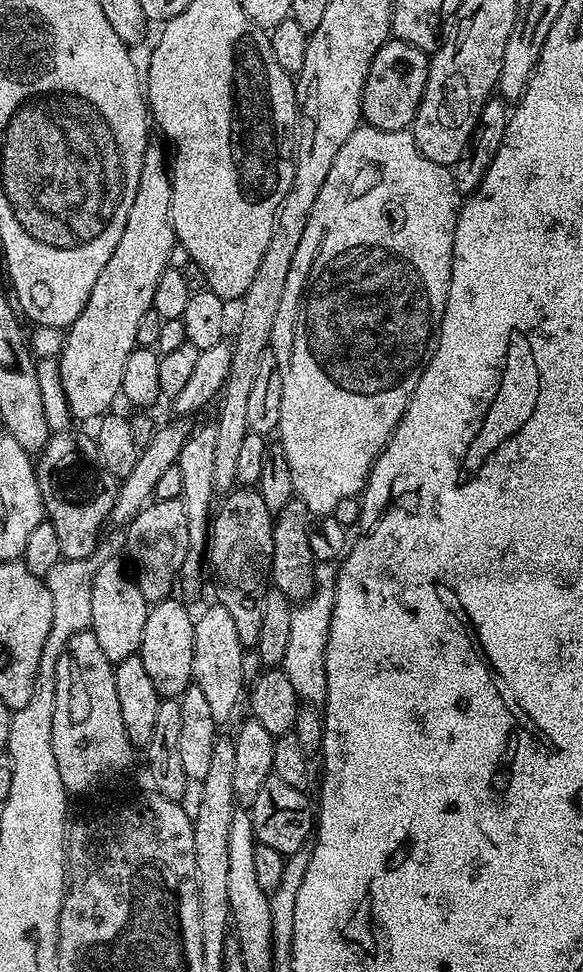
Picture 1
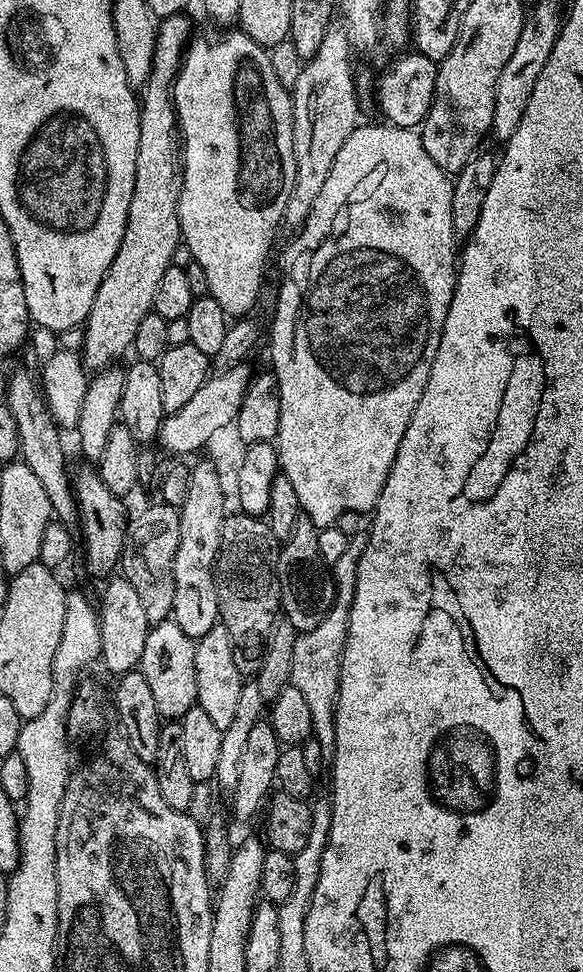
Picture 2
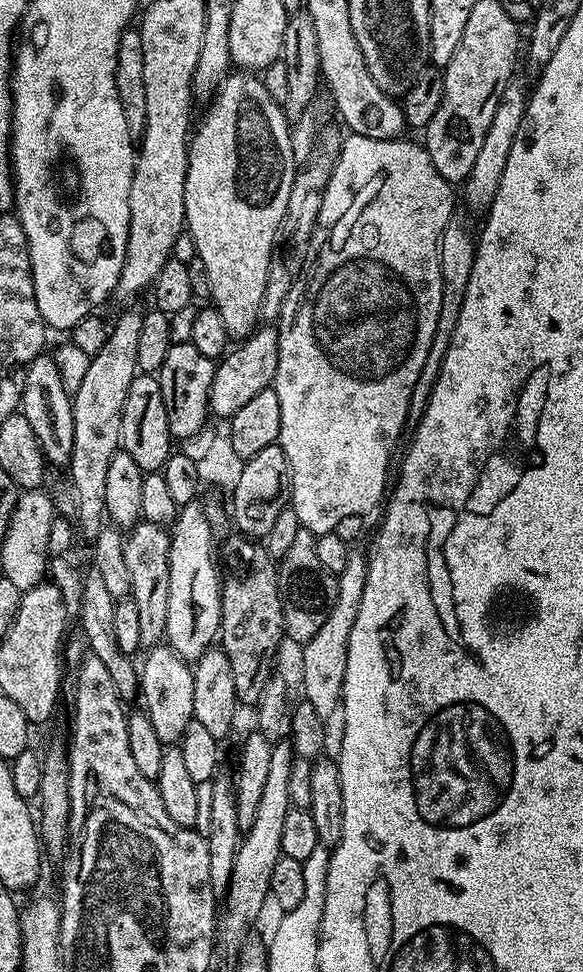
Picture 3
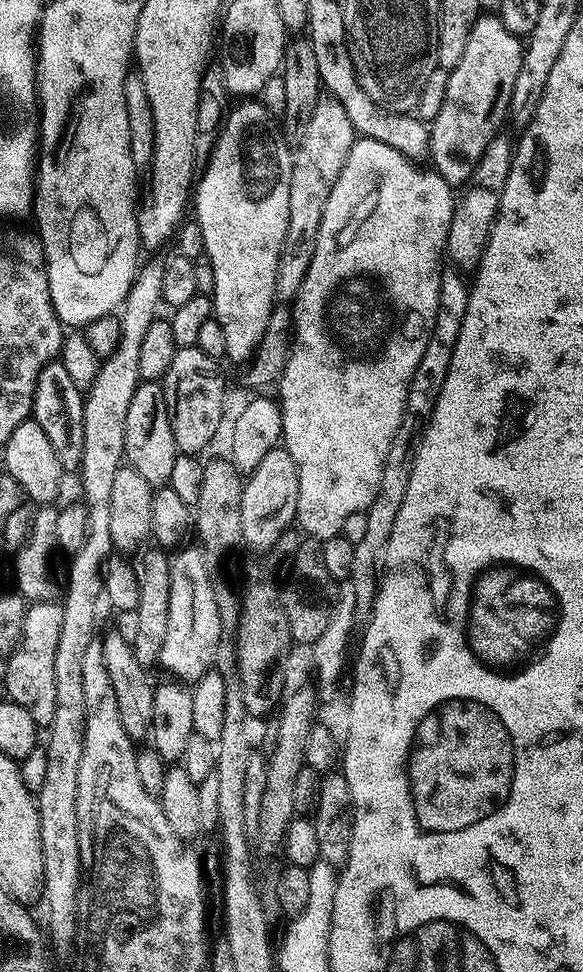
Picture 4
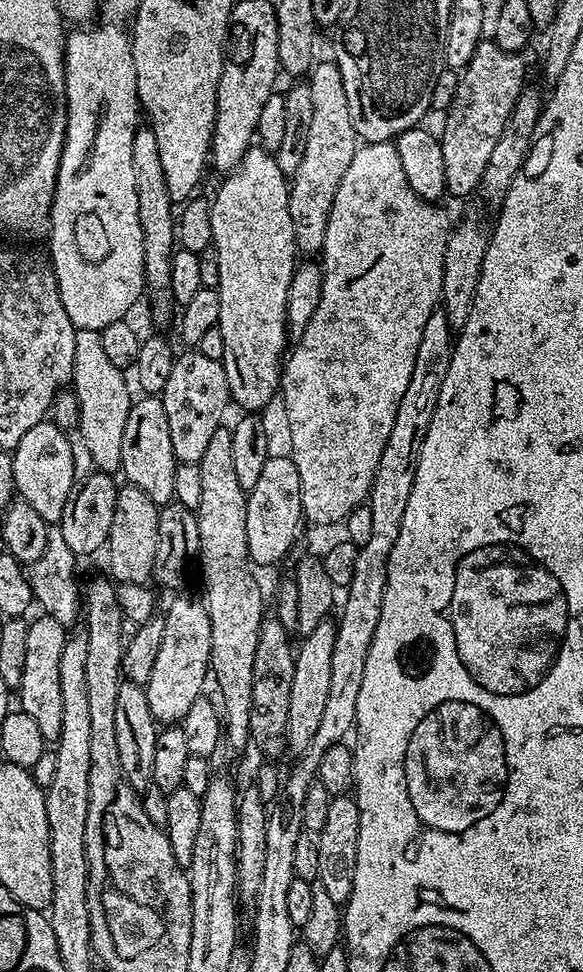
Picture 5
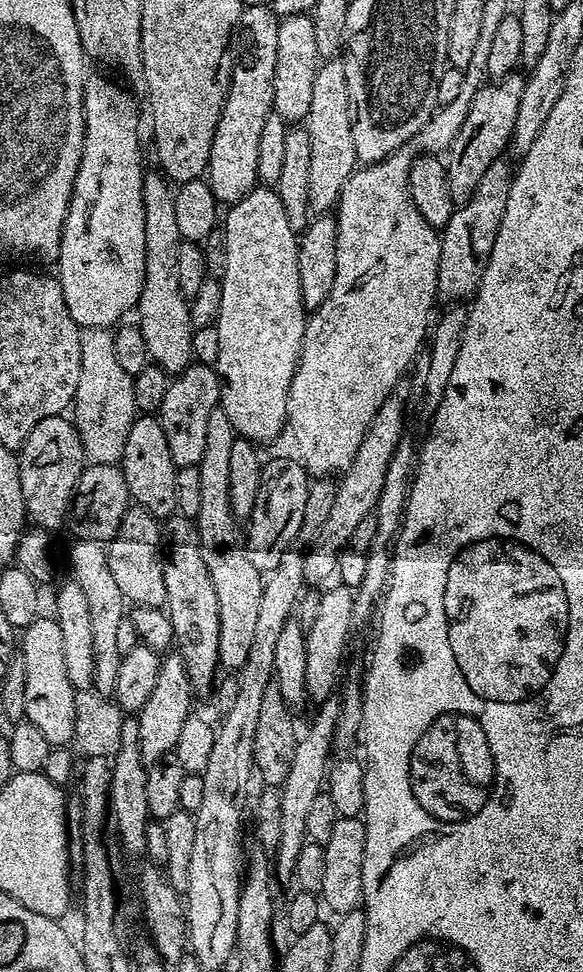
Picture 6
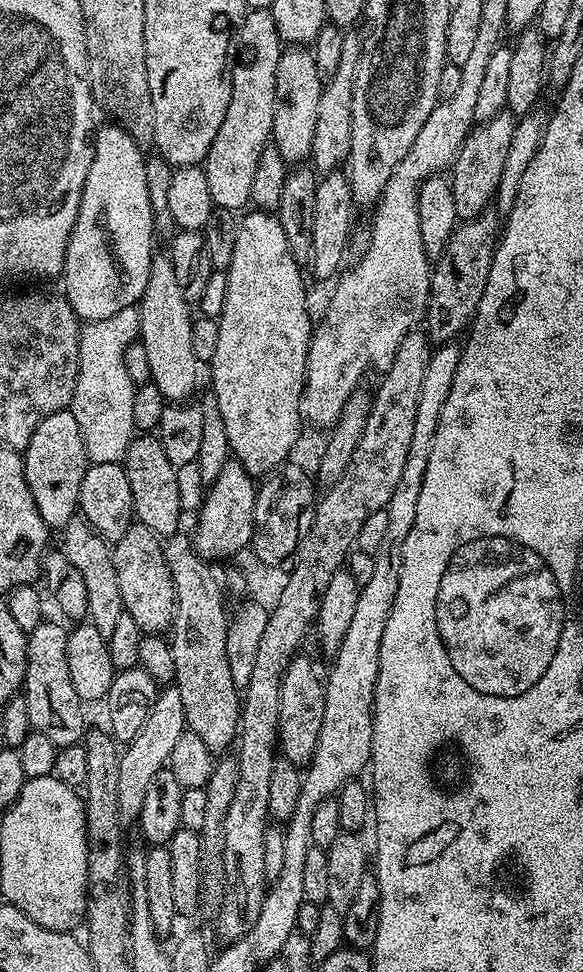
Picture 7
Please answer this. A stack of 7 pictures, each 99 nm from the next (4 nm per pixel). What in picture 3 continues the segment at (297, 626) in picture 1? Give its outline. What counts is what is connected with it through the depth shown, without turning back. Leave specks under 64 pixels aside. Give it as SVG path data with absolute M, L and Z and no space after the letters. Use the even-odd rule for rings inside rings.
M349 551L346 558L346 570L338 577L336 585L338 594L334 602L334 610L330 610L330 618L322 622L322 630L314 634L304 645L300 656L300 684L304 687L303 699L318 714L325 718L337 715L344 694L346 678L346 654L350 642L350 630L354 630L354 618L358 618L358 606L362 606L362 590L366 590L366 556L363 551Z

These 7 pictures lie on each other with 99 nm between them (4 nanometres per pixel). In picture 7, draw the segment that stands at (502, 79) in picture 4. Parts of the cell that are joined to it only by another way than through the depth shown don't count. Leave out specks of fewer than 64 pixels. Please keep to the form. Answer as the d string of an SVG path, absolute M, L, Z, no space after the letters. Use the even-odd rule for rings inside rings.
M501 114L484 123L477 123L462 142L456 161L450 169L454 210L461 221L489 211L490 205L495 201L502 169L506 167L510 138L514 138L515 125L516 120L511 115Z

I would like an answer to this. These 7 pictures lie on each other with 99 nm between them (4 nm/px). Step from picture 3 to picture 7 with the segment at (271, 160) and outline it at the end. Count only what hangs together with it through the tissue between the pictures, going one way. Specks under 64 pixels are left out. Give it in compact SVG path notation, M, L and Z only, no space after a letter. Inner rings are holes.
M252 210L248 217L239 221L234 242L234 258L228 267L228 289L226 290L226 306L218 317L220 329L218 330L218 350L214 350L214 358L210 371L212 371L212 384L210 391L218 398L218 410L222 410L222 422L226 422L226 438L230 438L230 453L234 459L242 462L244 469L254 478L263 478L275 468L280 467L289 459L292 447L300 436L300 399L304 397L304 375L308 369L308 344L312 340L314 320L308 317L308 296L304 293L304 280L300 277L301 265L294 258L290 246L286 242L286 230L282 230L280 221L268 210Z

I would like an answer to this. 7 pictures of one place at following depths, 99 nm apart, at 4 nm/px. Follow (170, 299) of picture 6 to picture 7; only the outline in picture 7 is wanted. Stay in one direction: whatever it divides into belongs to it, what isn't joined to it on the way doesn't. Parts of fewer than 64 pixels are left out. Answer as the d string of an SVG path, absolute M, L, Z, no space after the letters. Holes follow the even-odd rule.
M157 251L152 258L150 266L150 278L146 282L146 290L140 295L138 301L140 309L140 335L138 340L144 344L147 353L147 361L150 362L151 384L162 390L165 401L184 402L196 388L196 368L198 361L194 354L194 334L192 333L193 313L188 313L190 301L182 298L182 289L174 275L174 262L167 251Z

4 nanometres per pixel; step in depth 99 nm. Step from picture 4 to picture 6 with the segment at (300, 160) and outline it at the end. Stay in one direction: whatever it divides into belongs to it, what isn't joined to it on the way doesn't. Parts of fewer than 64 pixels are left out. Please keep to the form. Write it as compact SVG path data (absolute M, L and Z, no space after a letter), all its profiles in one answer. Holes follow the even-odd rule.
M333 58L321 63L314 74L314 91L306 127L310 134L310 186L308 207L313 213L328 214L335 209L346 182L358 167L354 150L354 134L350 130L352 111L346 90L346 66L343 59Z

